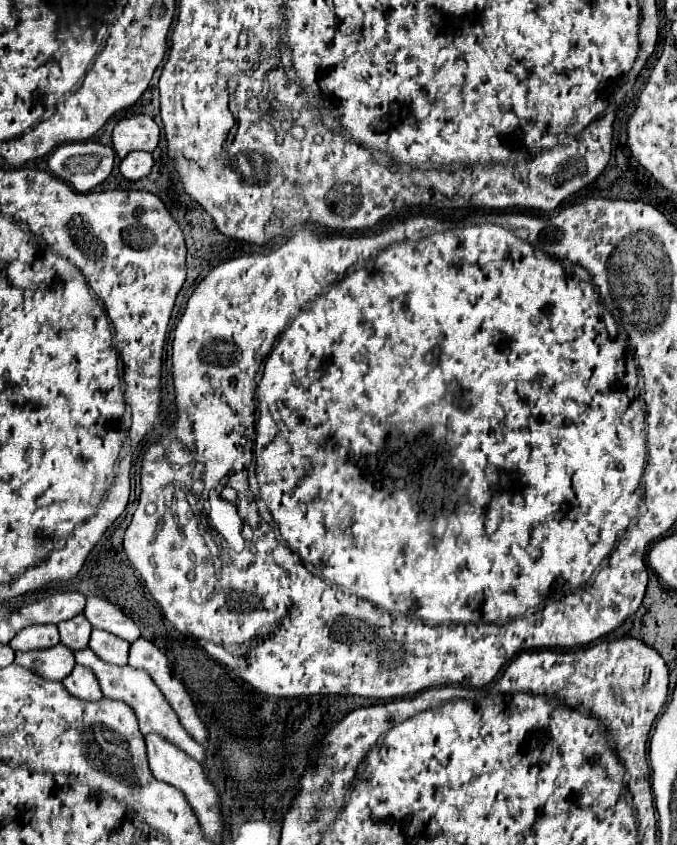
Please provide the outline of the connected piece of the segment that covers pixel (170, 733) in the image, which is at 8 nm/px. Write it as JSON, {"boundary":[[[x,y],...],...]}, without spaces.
{"boundary":[[[79,649],[79,651],[75,651],[75,661],[81,663],[81,665],[85,665],[85,667],[89,667],[95,673],[95,677],[97,677],[97,681],[101,685],[103,697],[123,701],[123,703],[127,703],[135,711],[137,721],[139,721],[139,729],[141,729],[143,735],[147,735],[147,733],[159,733],[165,739],[171,739],[183,751],[187,751],[187,755],[191,755],[199,763],[203,763],[203,759],[205,759],[203,747],[199,743],[195,743],[187,735],[187,731],[183,731],[183,727],[181,727],[175,711],[171,709],[171,705],[165,701],[165,697],[161,695],[161,691],[157,689],[157,685],[153,683],[153,679],[145,671],[133,669],[129,665],[111,665],[111,663],[105,663],[91,649]]]}

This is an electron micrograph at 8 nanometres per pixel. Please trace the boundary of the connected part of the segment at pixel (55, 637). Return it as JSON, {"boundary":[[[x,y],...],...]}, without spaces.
{"boundary":[[[51,623],[45,625],[29,625],[19,635],[15,635],[9,645],[15,651],[33,651],[33,649],[47,649],[59,643],[59,633],[57,627]]]}

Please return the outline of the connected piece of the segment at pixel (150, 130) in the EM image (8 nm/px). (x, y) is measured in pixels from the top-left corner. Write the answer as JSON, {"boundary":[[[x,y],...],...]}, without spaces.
{"boundary":[[[149,115],[123,117],[113,129],[113,149],[123,159],[131,151],[153,151],[159,143],[159,127]]]}

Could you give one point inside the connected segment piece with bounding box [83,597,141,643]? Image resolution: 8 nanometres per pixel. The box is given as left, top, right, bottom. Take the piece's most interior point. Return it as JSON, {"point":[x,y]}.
{"point":[103,615]}

